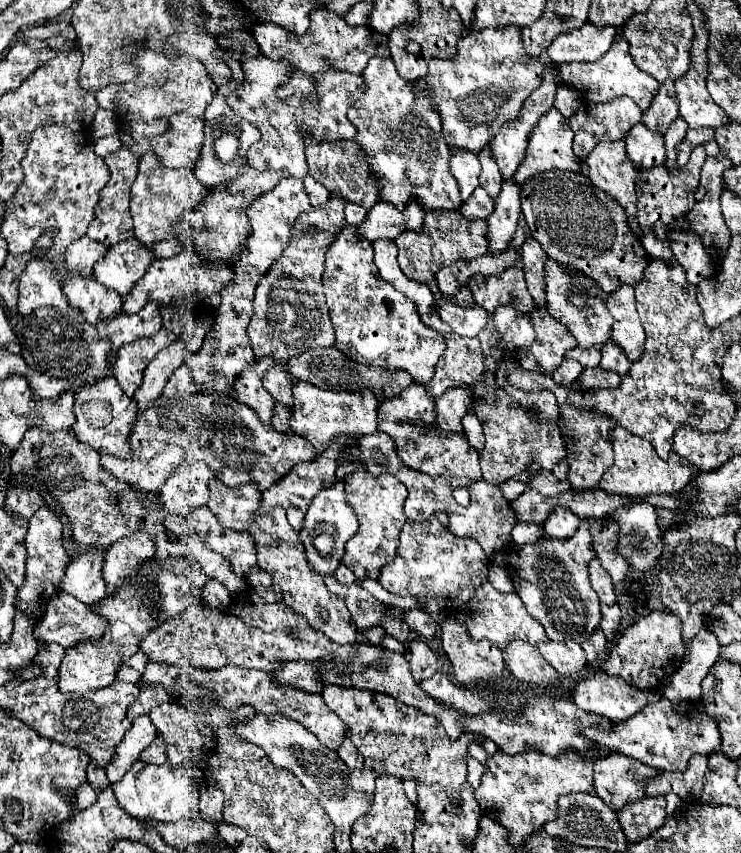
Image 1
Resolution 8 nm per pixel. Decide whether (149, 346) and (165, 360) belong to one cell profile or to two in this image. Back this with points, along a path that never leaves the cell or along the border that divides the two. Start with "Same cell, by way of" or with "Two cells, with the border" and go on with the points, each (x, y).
Two cells, with the border (132, 397), (142, 386), (146, 367), (162, 349), (169, 347), (179, 338)

